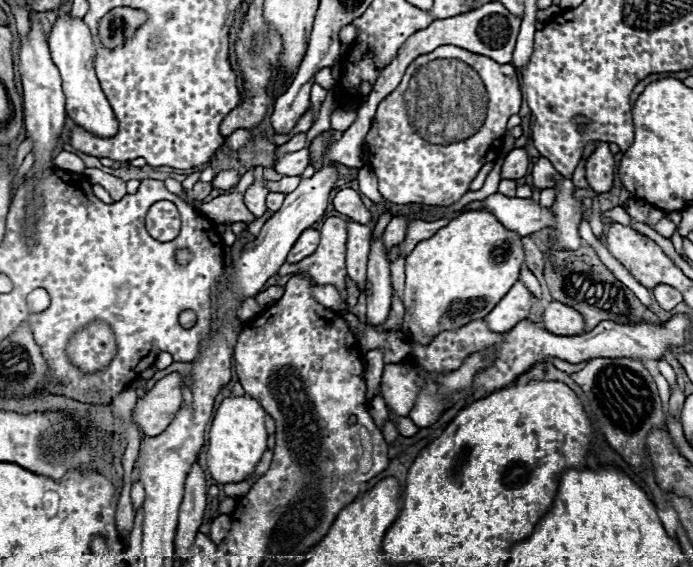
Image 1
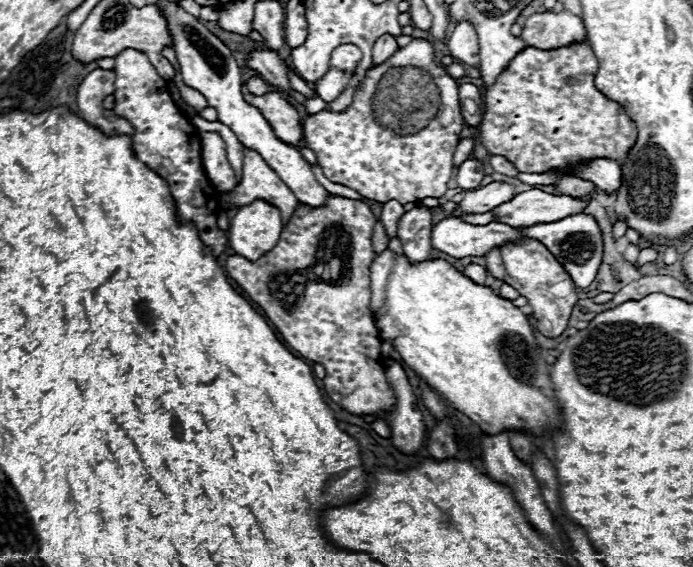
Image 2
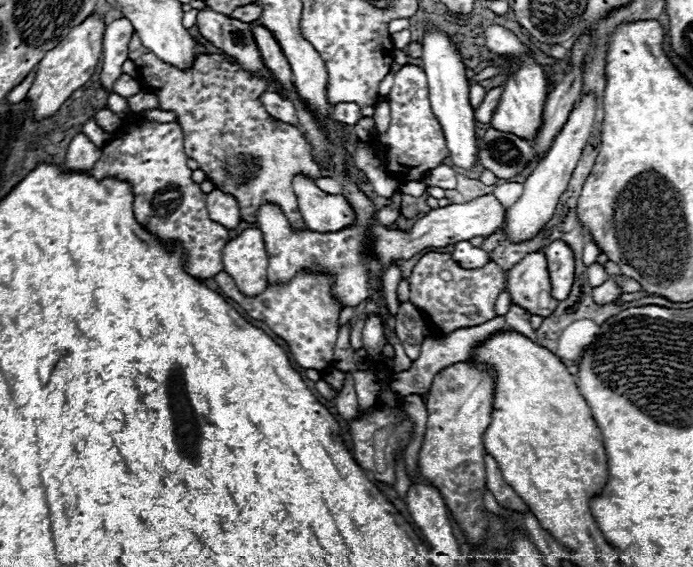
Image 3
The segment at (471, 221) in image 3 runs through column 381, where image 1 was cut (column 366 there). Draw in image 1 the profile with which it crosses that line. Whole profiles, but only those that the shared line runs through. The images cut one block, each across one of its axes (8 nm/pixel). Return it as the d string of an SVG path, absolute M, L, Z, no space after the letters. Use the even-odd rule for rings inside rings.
M348 222L346 268L348 268L348 276L358 286L358 290L364 290L364 284L366 284L366 262L368 262L368 252L370 252L370 236L372 236L370 226Z

